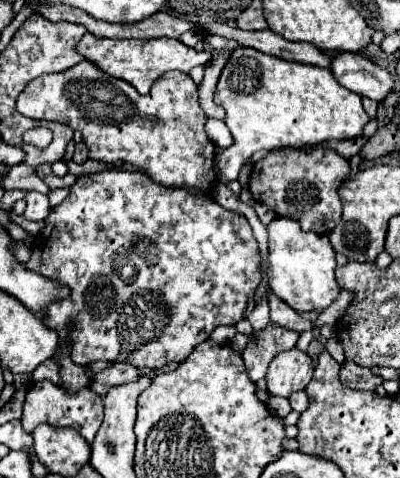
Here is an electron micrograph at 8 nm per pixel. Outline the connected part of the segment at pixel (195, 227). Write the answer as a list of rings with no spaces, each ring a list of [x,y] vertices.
[[[119,169],[115,173],[103,173],[103,175],[87,175],[85,179],[79,179],[71,193],[63,199],[61,205],[53,207],[49,217],[45,219],[45,229],[33,239],[31,245],[31,259],[25,263],[29,271],[35,271],[39,275],[45,275],[47,279],[53,279],[65,287],[69,287],[69,295],[65,299],[57,299],[47,305],[47,317],[43,317],[43,325],[49,329],[55,329],[59,333],[59,345],[69,343],[69,337],[73,341],[71,345],[71,359],[77,365],[87,365],[91,361],[125,361],[133,367],[147,367],[147,369],[159,369],[167,363],[181,363],[185,361],[191,351],[203,343],[215,327],[219,325],[237,325],[247,311],[247,297],[253,289],[257,289],[261,281],[261,273],[257,269],[259,263],[259,249],[257,241],[251,233],[251,227],[247,219],[239,213],[223,209],[213,199],[195,197],[191,193],[185,193],[183,189],[165,189],[149,179],[149,175],[141,173],[129,173],[128,170]]]

